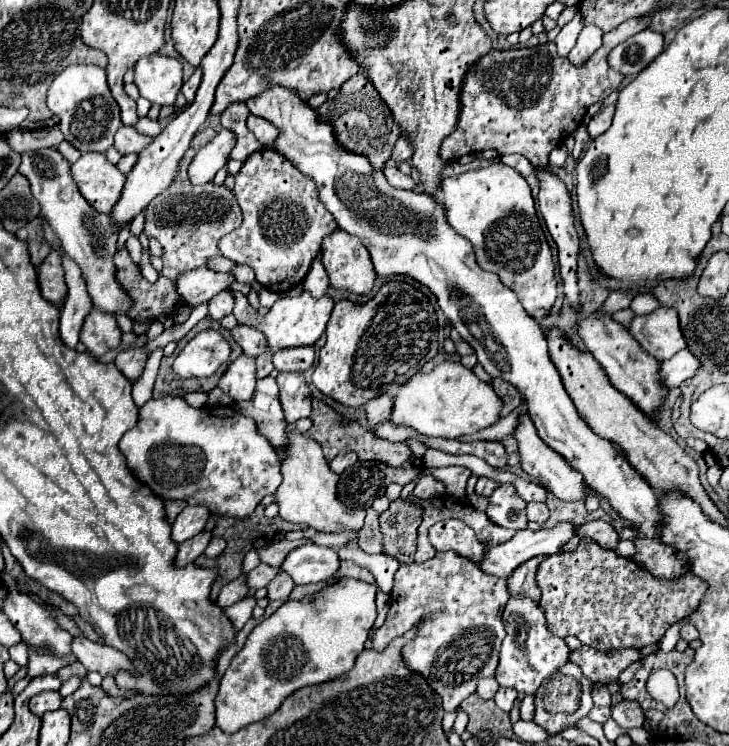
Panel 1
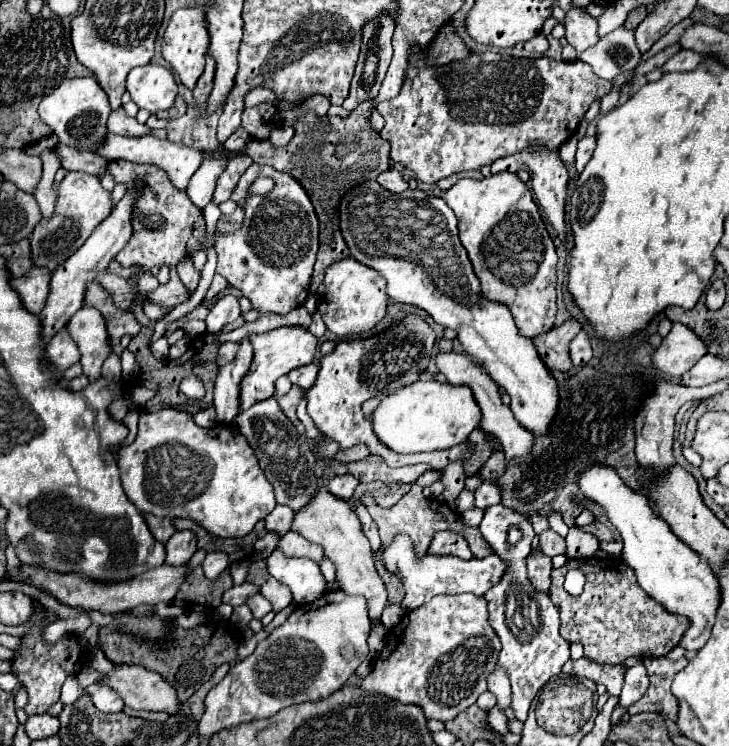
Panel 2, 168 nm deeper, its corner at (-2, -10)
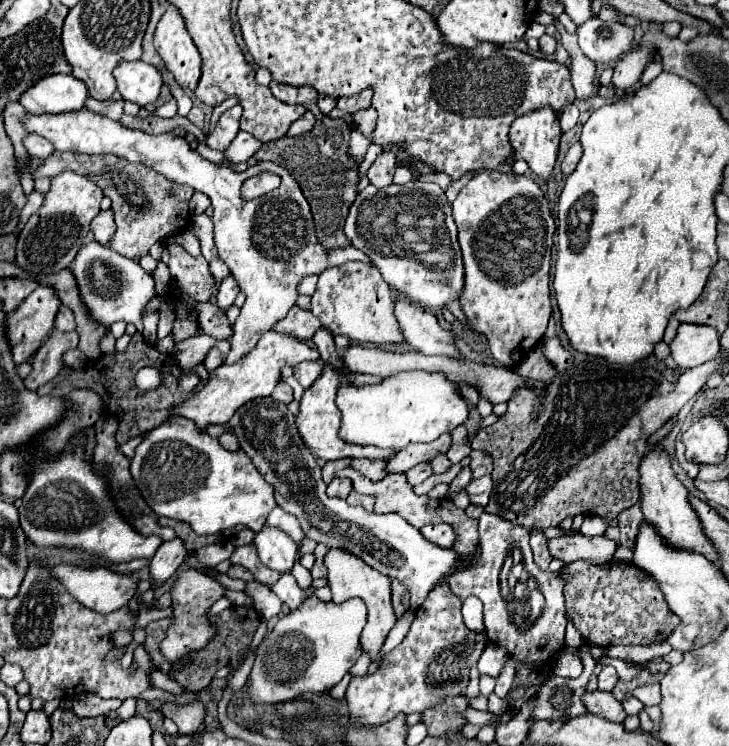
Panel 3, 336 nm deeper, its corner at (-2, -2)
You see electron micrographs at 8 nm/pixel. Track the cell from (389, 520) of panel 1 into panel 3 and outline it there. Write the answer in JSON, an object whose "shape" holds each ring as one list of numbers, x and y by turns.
{"shape":[[393,580,393,610,397,618,401,618,409,610,409,592,399,584,399,580]]}

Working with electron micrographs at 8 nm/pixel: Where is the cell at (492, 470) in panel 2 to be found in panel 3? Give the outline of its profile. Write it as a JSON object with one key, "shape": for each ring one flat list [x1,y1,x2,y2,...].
{"shape":[[473,450,473,452,469,454,469,458,471,458,469,468,473,470,473,478,481,478,481,476,485,476,485,474,491,474,491,470,493,470,491,456,487,456,485,452]]}

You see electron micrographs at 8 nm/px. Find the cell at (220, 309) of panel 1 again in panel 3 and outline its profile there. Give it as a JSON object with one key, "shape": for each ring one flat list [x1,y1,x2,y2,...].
{"shape":[[227,276,225,280,219,282,219,292,217,292,217,304,219,308,229,308,233,304,233,300,237,298,239,294,239,284,233,276]]}

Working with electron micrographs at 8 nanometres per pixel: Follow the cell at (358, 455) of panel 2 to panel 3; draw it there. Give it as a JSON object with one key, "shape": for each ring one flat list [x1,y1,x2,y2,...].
{"shape":[[344,458,323,464,323,480,325,480,325,484,329,484,329,482,335,478,335,474,337,474,339,470,348,467,350,462,351,458]]}

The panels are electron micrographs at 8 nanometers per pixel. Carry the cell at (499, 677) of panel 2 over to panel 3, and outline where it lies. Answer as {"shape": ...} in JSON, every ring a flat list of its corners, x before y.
{"shape":[[489,644,479,658,479,674,487,674,487,676,497,678,505,660,507,660,507,650,497,644]]}

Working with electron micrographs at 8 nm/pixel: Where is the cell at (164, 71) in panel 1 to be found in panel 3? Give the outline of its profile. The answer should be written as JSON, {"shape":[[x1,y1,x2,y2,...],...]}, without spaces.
{"shape":[[141,60,121,62,113,70,113,76,117,80,117,90,123,96,123,100,135,102,137,106,147,106,151,102,157,102,163,80,155,66,145,64]]}

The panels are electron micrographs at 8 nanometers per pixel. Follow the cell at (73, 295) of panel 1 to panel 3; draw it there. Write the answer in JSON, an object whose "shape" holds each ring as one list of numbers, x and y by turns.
{"shape":[[53,330,49,340,37,350,33,370,23,380,25,388,27,390,37,390,39,386,51,382,63,366,63,352,69,350,69,348,77,348,77,342,79,342,79,336,77,336,75,330,73,332]]}

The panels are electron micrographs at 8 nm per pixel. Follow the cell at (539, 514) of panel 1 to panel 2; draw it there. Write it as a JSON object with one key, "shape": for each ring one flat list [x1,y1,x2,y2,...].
{"shape":[[549,528,539,534,539,548,543,554,553,558,557,554,565,554,565,540,555,530]]}

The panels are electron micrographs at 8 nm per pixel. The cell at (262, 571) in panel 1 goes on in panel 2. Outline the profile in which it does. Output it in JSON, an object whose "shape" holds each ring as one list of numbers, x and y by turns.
{"shape":[[243,582,239,586,233,586,229,588,225,594,223,594,223,602,231,604,231,606,241,606,241,604,247,604,249,596,257,594,259,592,259,586,251,584,251,582]]}

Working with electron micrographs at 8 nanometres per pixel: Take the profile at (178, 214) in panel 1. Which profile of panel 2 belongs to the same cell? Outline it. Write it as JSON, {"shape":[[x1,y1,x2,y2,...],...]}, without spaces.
{"shape":[[111,162,109,172,115,176,115,182,125,182,127,186,129,182,135,182,135,180,149,182,147,190,143,192,133,212,133,236,129,244,115,256,117,262,125,268,129,268,131,264,141,264,145,268,153,268,161,264,177,266,179,260,189,258,199,250,213,248,219,234,231,234,241,228,239,222,233,222,221,216,217,222,217,232,213,236,207,236,203,210,197,208,183,190,177,190,167,178,167,172,163,172,161,168,137,166,133,162]]}

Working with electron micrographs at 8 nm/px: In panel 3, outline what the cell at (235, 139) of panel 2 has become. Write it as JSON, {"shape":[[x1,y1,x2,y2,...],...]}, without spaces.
{"shape":[[239,132,235,140,225,150,225,162,229,164,241,164,247,162,255,152,259,152,263,146,261,140,253,138,249,132]]}

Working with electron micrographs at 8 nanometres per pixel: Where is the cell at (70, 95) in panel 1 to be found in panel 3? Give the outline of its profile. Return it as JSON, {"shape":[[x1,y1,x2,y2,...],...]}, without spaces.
{"shape":[[53,74,27,88,21,94,19,104,27,112,59,114,83,108,85,98,87,88,83,88,81,80,75,80,71,74]]}

